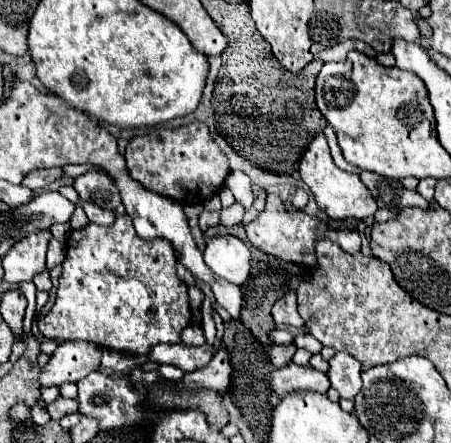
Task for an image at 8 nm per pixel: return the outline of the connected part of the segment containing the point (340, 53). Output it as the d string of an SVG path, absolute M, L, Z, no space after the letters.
M349 40L349 42L343 42L343 44L338 43L319 52L319 58L321 58L323 62L337 62L337 60L345 60L345 58L347 58L347 52L353 50L353 48L359 48L359 44L357 44L355 40Z

